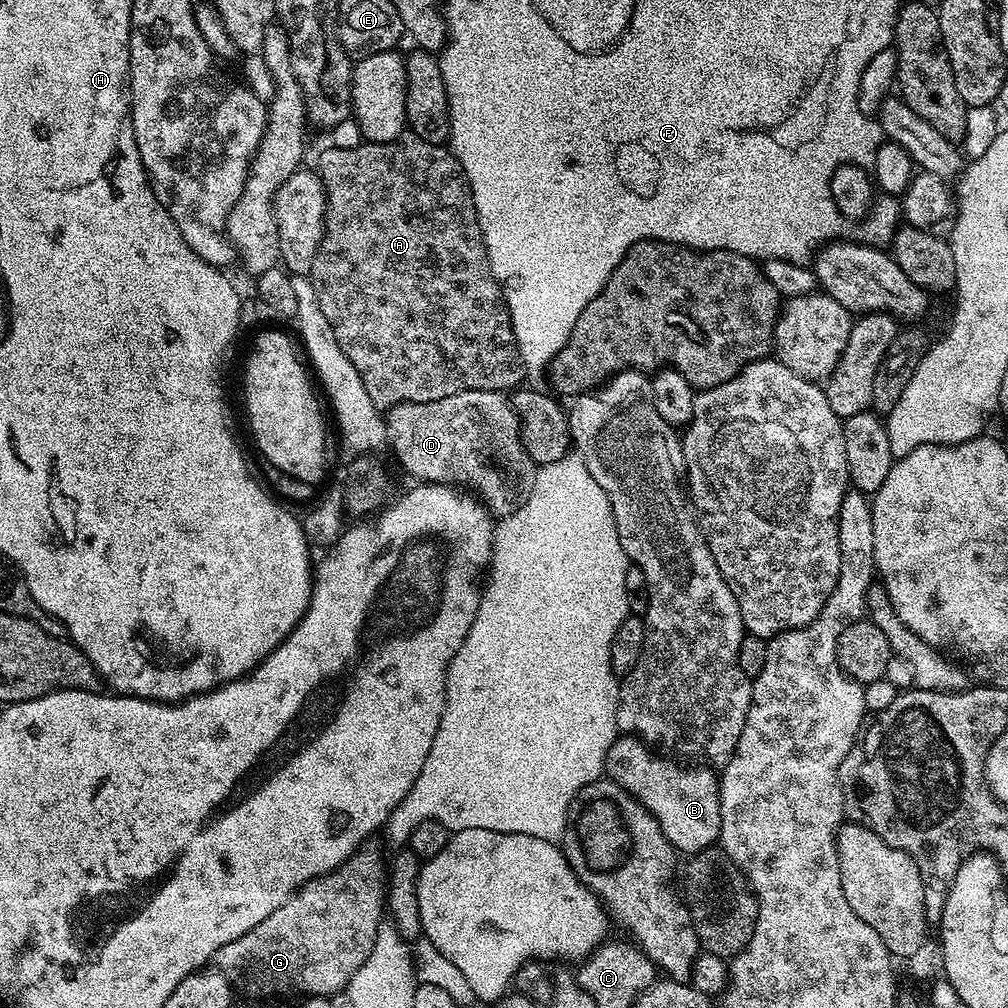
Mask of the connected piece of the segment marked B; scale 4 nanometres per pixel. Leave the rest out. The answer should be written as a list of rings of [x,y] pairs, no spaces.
[[[621,735],[612,743],[604,759],[607,779],[630,793],[655,818],[662,834],[666,834],[677,853],[695,854],[713,847],[720,838],[720,782],[717,773],[712,773],[715,771],[708,766],[685,766],[652,752],[655,751],[643,740]]]

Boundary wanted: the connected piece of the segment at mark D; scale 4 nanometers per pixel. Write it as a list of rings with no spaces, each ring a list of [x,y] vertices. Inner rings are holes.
[[[460,391],[458,395],[447,396],[446,398],[435,400],[430,403],[406,403],[389,409],[385,415],[385,424],[387,426],[386,442],[389,443],[393,452],[400,460],[403,468],[412,476],[414,480],[421,483],[429,484],[463,484],[470,482],[479,497],[483,500],[489,512],[495,517],[508,519],[513,516],[526,504],[530,493],[533,489],[534,478],[536,477],[537,465],[532,461],[530,456],[524,452],[520,436],[520,420],[515,410],[511,407],[507,395],[503,392],[496,391]]]

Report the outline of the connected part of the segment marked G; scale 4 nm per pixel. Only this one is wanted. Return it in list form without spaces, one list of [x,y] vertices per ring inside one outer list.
[[[383,863],[382,865],[360,864],[356,868],[356,872],[344,871],[327,872],[306,881],[303,888],[293,892],[292,897],[285,904],[278,906],[278,910],[274,910],[274,914],[270,914],[262,923],[251,929],[246,939],[241,938],[236,941],[231,949],[233,952],[228,964],[233,968],[232,974],[230,973],[231,983],[237,989],[240,987],[246,995],[253,996],[256,1000],[262,999],[263,996],[292,996],[295,992],[301,992],[304,996],[332,996],[335,992],[343,993],[347,989],[350,978],[356,973],[358,966],[362,966],[362,962],[366,962],[366,958],[370,958],[370,950],[374,946],[376,935],[382,923],[380,910],[382,912],[386,906],[386,868]]]

